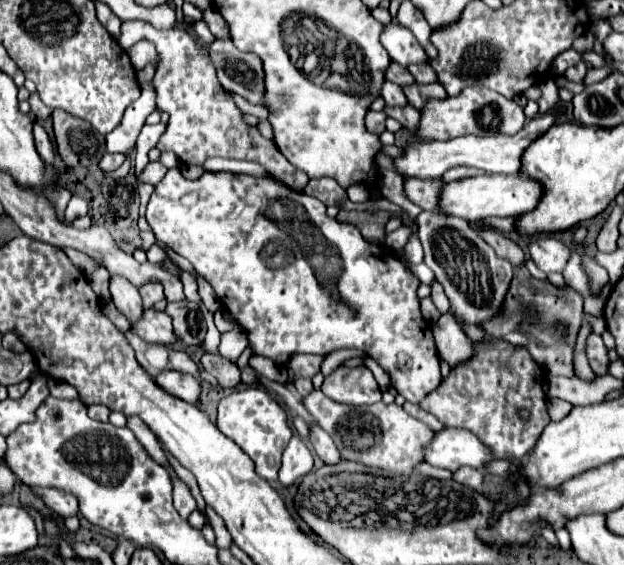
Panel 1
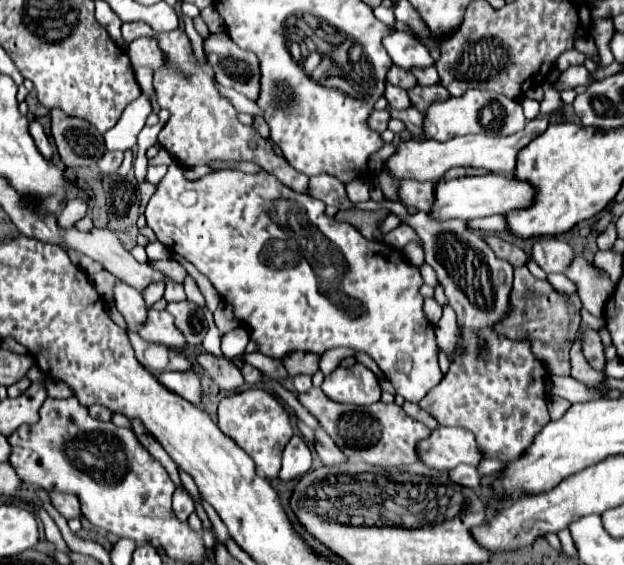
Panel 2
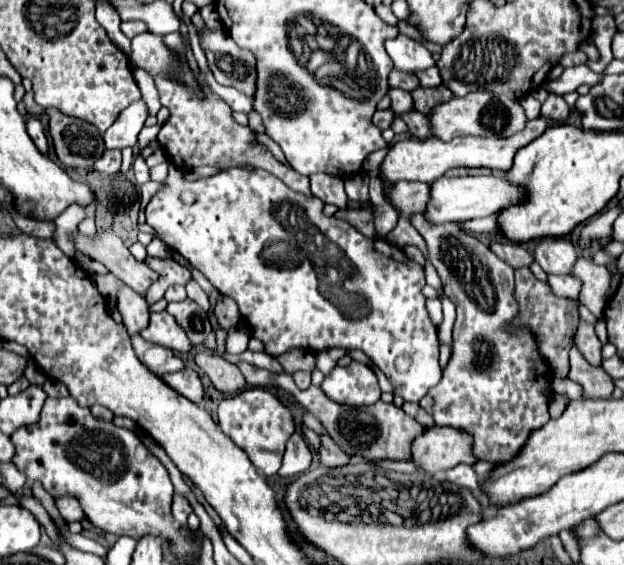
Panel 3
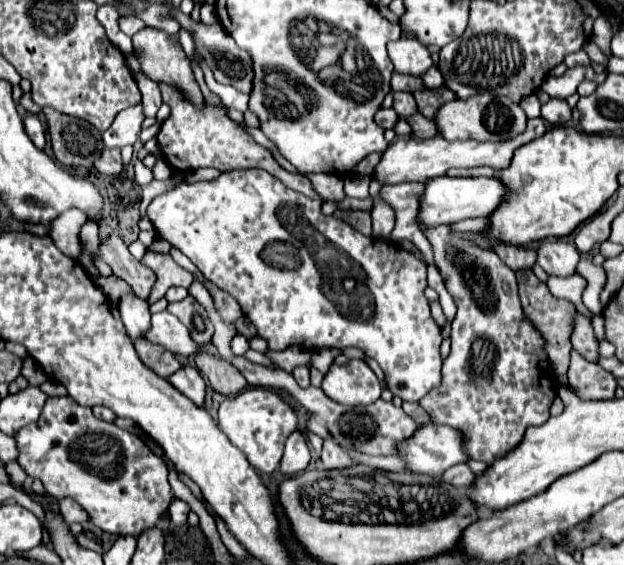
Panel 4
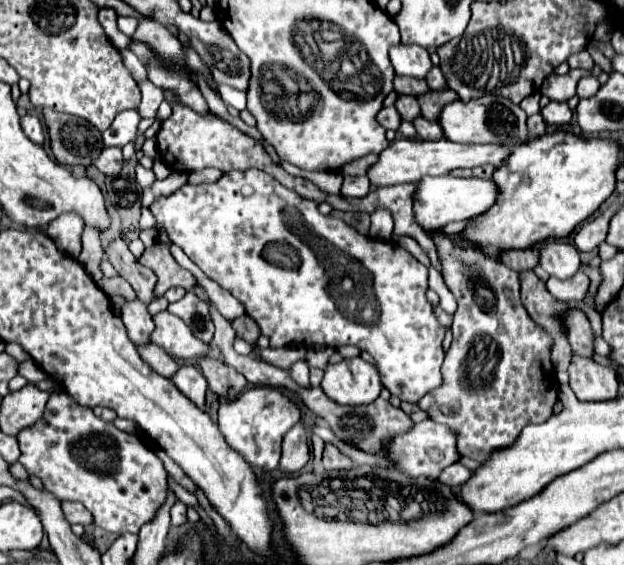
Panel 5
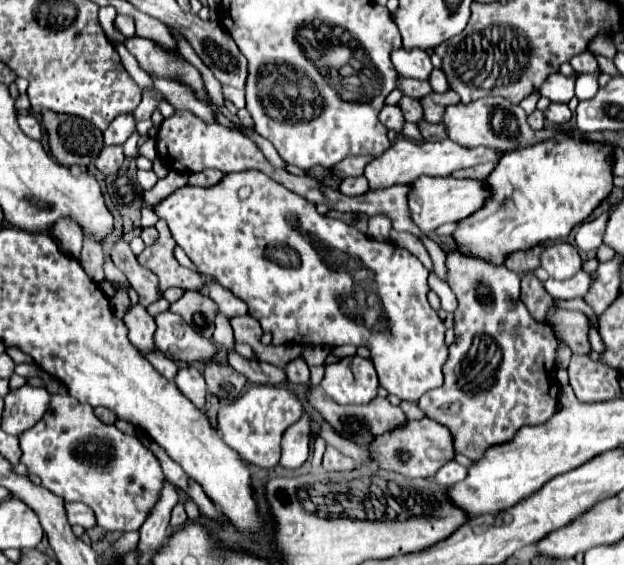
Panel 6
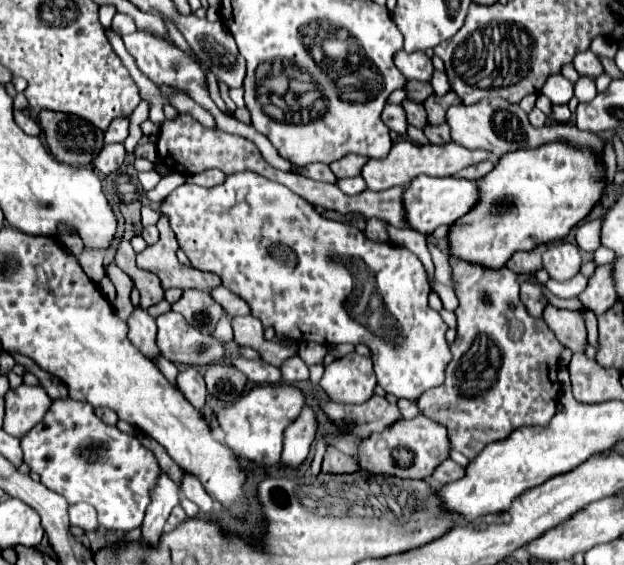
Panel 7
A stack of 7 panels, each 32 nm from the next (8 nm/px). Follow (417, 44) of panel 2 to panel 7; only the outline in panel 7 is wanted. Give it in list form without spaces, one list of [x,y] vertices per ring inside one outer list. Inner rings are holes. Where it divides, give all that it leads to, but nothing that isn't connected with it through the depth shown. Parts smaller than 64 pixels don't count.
[[[400,50],[394,56],[394,64],[398,66],[398,70],[408,78],[408,80],[418,80],[418,82],[430,82],[432,74],[434,74],[434,66],[432,60],[424,54],[424,52],[404,52]]]

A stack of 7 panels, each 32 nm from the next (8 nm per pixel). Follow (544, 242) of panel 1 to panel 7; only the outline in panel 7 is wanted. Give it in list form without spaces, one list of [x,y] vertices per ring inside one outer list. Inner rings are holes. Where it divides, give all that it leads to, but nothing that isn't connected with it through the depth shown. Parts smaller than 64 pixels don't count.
[[[558,242],[558,244],[552,244],[542,254],[542,264],[552,280],[562,282],[562,280],[570,280],[578,274],[582,256],[580,256],[578,246],[568,244],[568,242]]]

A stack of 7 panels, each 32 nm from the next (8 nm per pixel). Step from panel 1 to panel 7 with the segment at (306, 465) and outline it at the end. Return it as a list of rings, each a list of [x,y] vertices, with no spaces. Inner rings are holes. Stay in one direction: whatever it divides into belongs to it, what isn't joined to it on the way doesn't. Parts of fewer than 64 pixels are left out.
[[[304,406],[302,414],[284,432],[284,452],[282,452],[284,464],[298,466],[300,462],[304,462],[316,434],[318,434],[316,412],[310,406]]]

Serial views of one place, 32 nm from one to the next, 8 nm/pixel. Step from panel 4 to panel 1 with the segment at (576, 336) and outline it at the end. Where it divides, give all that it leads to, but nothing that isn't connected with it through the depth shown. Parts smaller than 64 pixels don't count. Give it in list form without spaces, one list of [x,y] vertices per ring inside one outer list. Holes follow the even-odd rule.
[[[590,332],[590,336],[588,336],[586,356],[588,356],[588,362],[590,362],[592,370],[598,376],[604,376],[606,368],[608,368],[608,356],[606,356],[606,346],[604,346],[602,338],[596,332]]]

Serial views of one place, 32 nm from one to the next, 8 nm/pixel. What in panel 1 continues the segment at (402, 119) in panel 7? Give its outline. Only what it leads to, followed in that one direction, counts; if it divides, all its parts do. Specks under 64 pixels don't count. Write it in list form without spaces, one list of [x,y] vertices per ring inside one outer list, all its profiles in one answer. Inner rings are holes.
[[[370,110],[366,114],[366,128],[370,132],[374,132],[374,134],[382,134],[386,130],[386,118],[388,118],[386,112],[374,112],[374,110]]]

